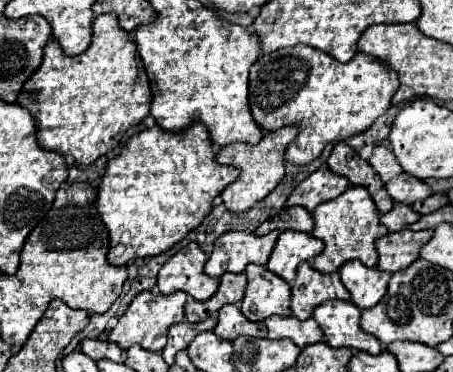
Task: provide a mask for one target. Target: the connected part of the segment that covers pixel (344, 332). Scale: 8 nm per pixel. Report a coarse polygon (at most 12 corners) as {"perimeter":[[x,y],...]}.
{"perimeter":[[331,299],[315,309],[331,347],[373,355],[381,343],[361,329],[351,301]]}

